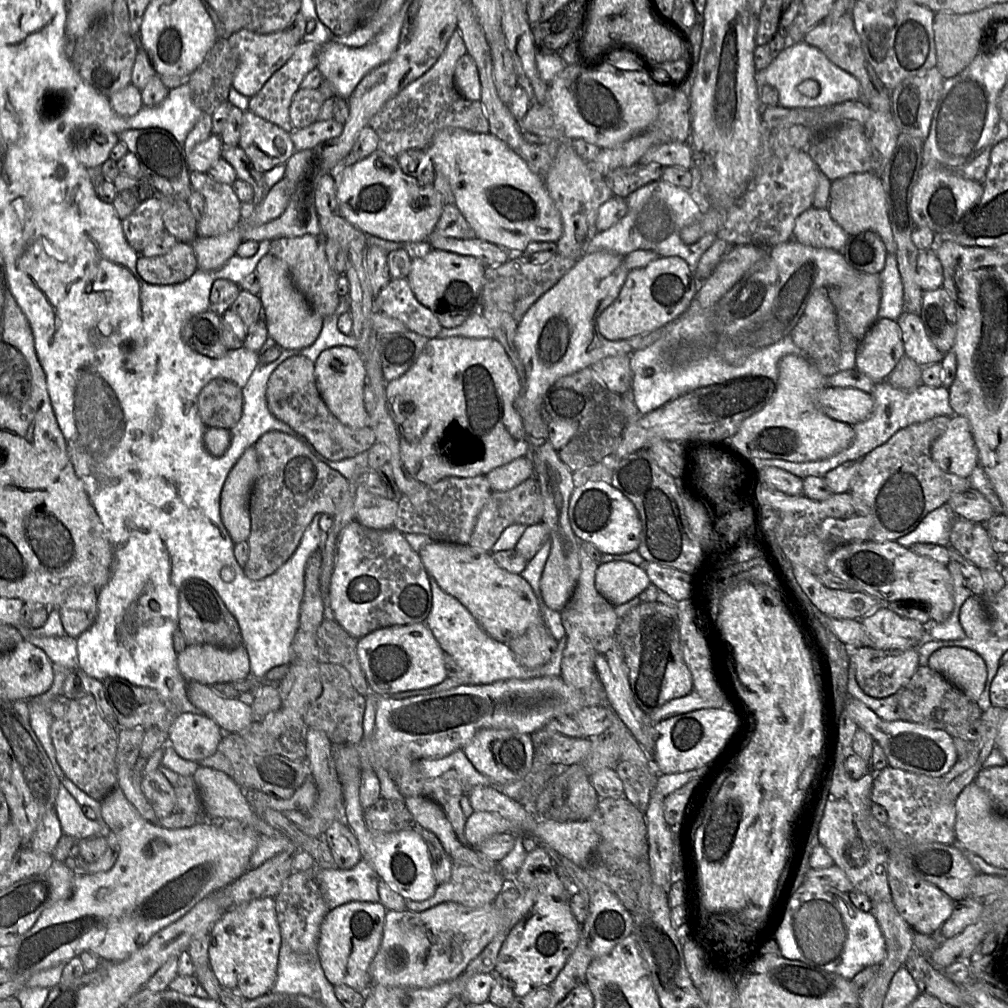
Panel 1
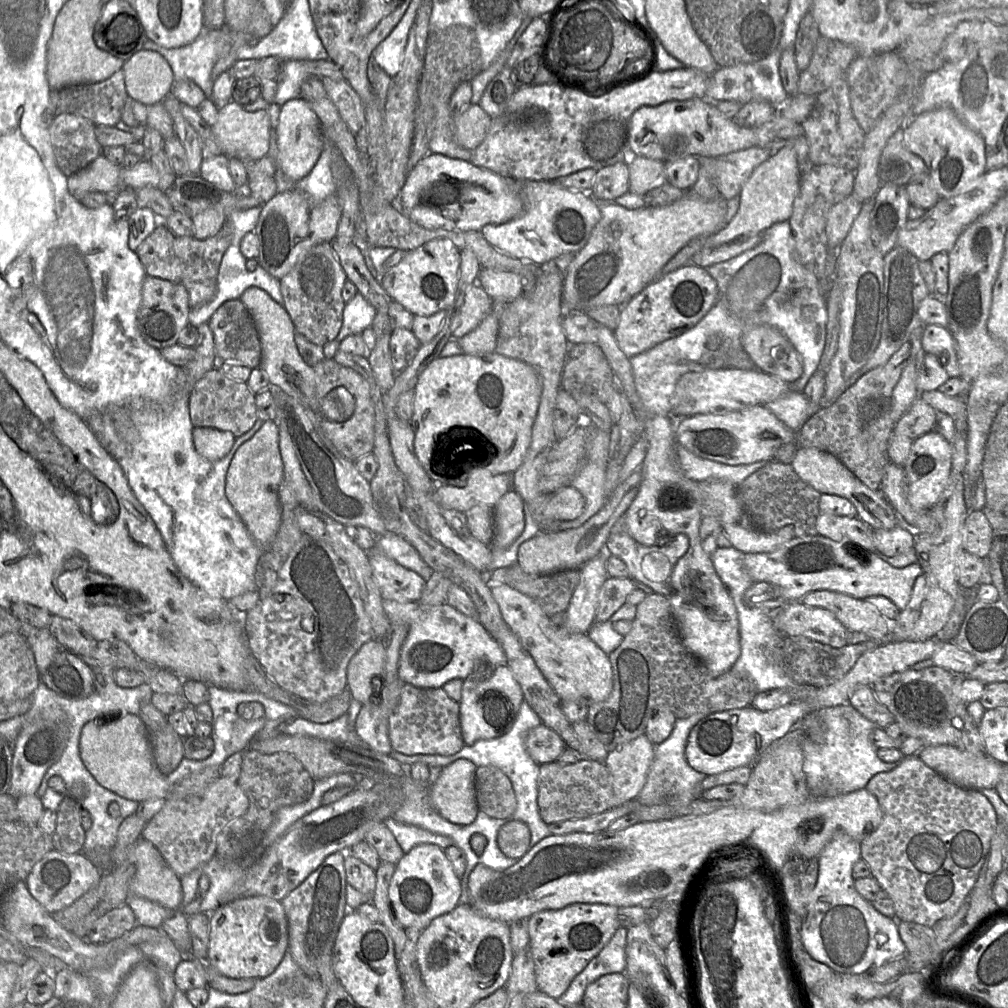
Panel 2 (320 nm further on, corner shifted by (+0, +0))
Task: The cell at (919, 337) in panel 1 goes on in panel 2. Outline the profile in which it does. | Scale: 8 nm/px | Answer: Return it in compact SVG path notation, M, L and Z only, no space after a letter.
M938 324L924 325L922 349L937 356L950 377L960 377L956 347L948 328Z

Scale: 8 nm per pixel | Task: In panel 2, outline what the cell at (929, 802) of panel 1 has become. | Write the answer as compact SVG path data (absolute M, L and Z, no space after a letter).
M906 756L906 758L893 770L876 774L867 783L866 789L879 801L883 818L877 830L862 840L861 859L869 865L872 876L893 901L895 919L898 922L914 922L927 927L933 927L938 921L954 915L974 887L989 853L991 839L1000 825L994 808L990 804L988 798L979 790L963 788L951 782L928 767L917 756Z

